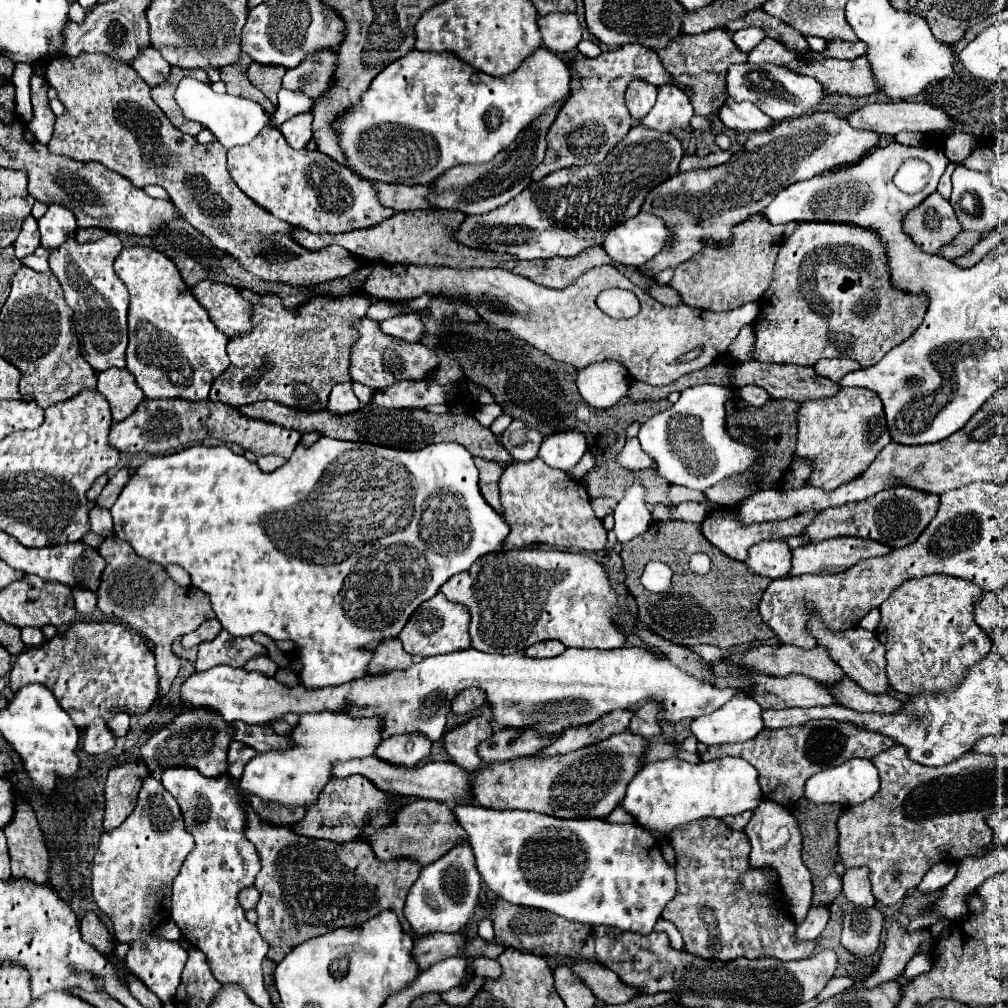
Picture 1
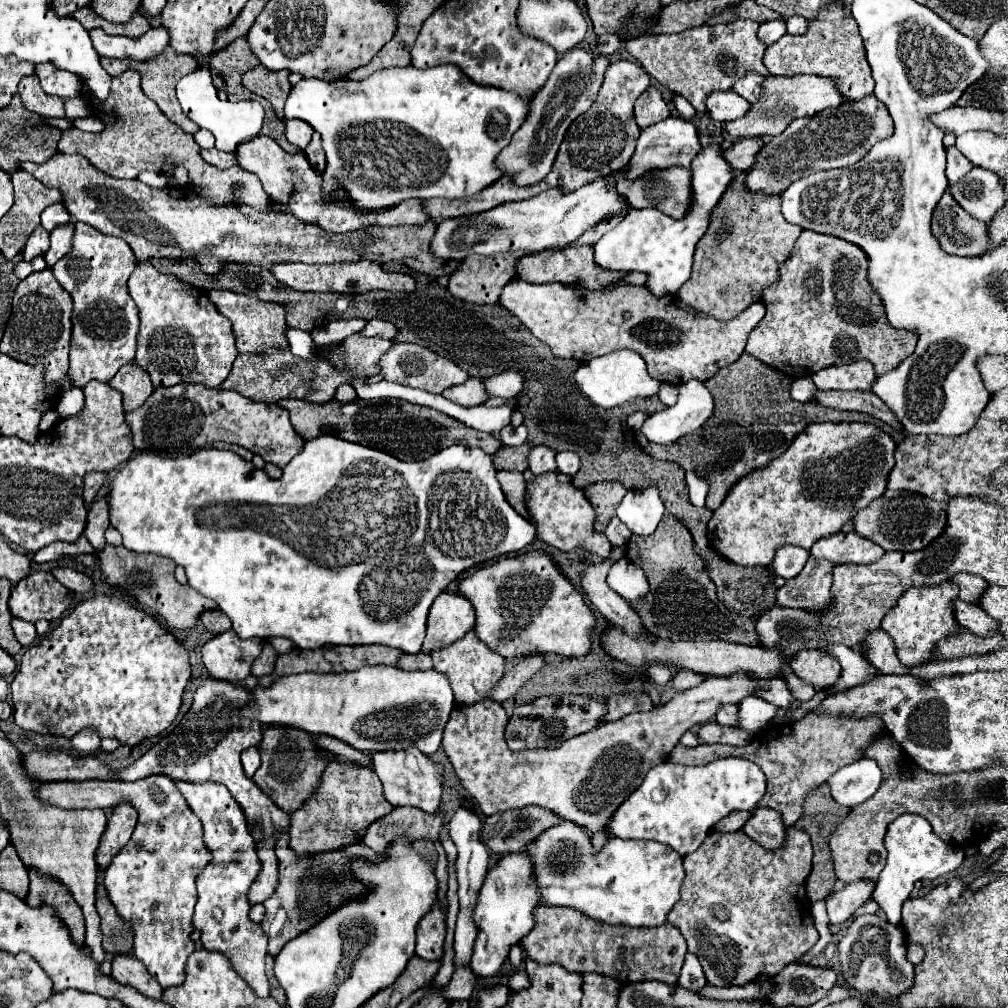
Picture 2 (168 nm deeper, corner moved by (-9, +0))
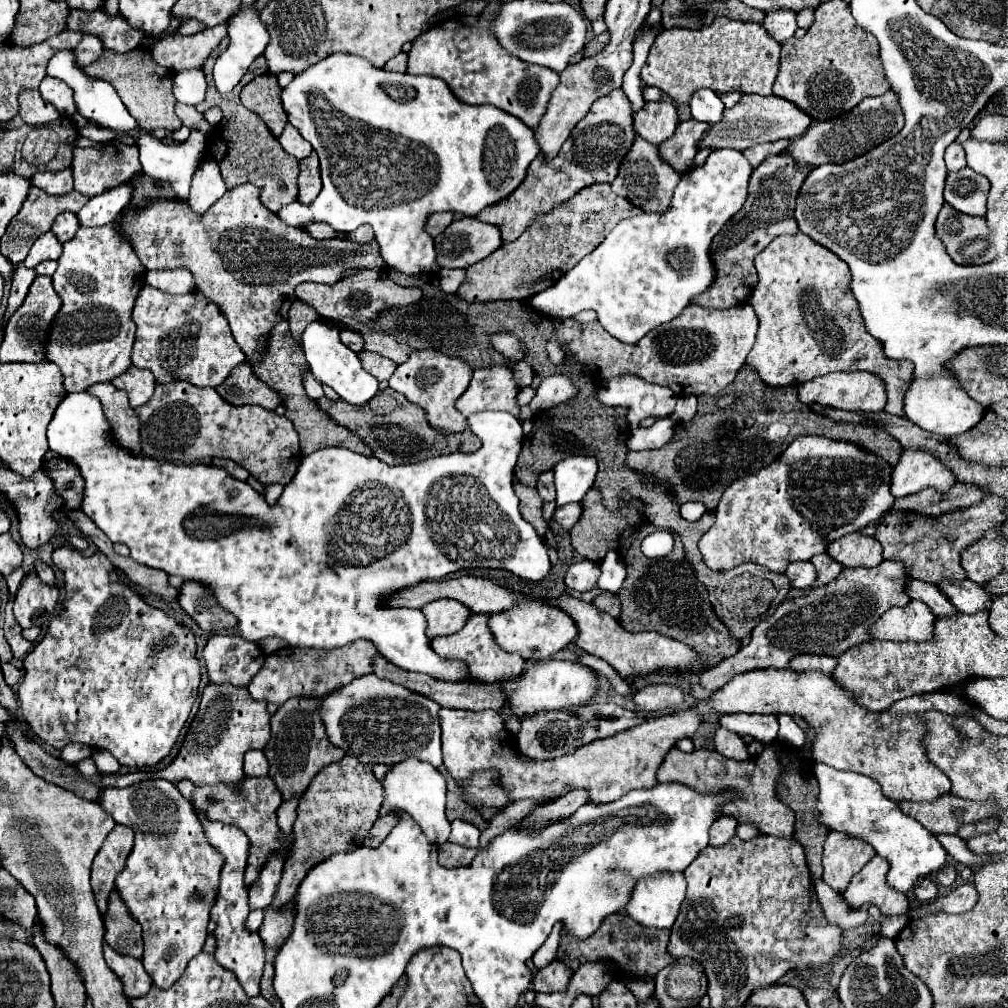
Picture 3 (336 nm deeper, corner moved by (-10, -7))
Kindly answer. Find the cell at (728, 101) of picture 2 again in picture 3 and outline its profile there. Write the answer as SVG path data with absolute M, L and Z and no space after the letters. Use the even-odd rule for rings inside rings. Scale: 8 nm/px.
M701 89L701 91L695 91L691 95L689 109L691 109L691 117L693 119L705 121L709 125L715 125L717 121L721 121L721 115L723 115L725 105L721 103L721 99L717 97L715 91Z

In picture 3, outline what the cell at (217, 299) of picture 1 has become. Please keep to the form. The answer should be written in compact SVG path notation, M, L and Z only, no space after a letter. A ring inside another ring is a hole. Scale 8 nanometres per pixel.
M279 323L273 329L273 335L269 339L269 351L265 355L263 361L253 365L253 373L263 379L265 383L269 383L269 387L273 387L273 391L277 391L283 397L283 407L285 407L285 417L293 423L297 435L299 435L299 443L301 443L301 453L303 455L311 455L313 451L321 449L321 447L345 447L351 449L355 453L361 455L373 455L371 447L365 445L361 441L361 437L353 435L353 431L349 431L347 427L341 427L337 421L329 419L325 415L325 411L321 407L317 407L315 399L307 399L307 393L303 389L303 371L307 371L309 365L305 363L305 355L301 351L301 345L291 337L289 325L287 323Z

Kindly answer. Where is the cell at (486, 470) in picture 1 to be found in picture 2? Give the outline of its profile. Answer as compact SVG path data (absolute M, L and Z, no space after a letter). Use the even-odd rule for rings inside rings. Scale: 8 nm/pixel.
M500 470L498 472L498 482L500 488L508 500L508 504L524 518L528 516L528 510L524 506L524 488L526 488L526 480L522 476L522 472L508 472L508 470Z

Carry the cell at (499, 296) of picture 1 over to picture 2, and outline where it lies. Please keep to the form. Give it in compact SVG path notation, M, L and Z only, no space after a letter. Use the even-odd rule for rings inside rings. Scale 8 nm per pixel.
M514 278L502 288L500 304L514 312L558 358L588 362L594 356L626 348L644 358L654 380L672 382L674 386L682 386L692 378L706 382L722 366L736 362L744 352L750 332L764 318L762 302L748 306L734 320L722 322L688 308L688 304L684 308L684 302L674 294L656 298L648 288L634 284L618 284L608 292L590 290L582 284L530 284ZM624 312L630 312L630 318L624 320Z

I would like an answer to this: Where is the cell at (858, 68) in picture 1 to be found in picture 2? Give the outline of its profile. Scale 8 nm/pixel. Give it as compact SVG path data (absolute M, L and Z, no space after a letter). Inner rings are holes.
M770 76L764 82L764 96L752 104L748 116L728 122L724 126L726 132L738 138L750 138L750 136L778 136L786 130L786 126L802 116L812 116L820 110L834 108L844 104L844 96L840 96L836 80L828 80L822 76Z

